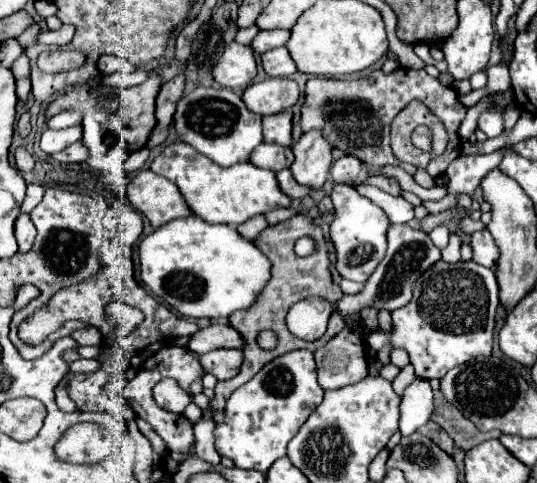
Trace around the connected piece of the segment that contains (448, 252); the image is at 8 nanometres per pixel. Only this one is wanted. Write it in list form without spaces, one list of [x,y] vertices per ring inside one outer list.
[[[452,234],[450,236],[450,244],[448,248],[442,250],[442,260],[448,262],[448,264],[456,264],[460,260],[460,236],[458,234]]]

